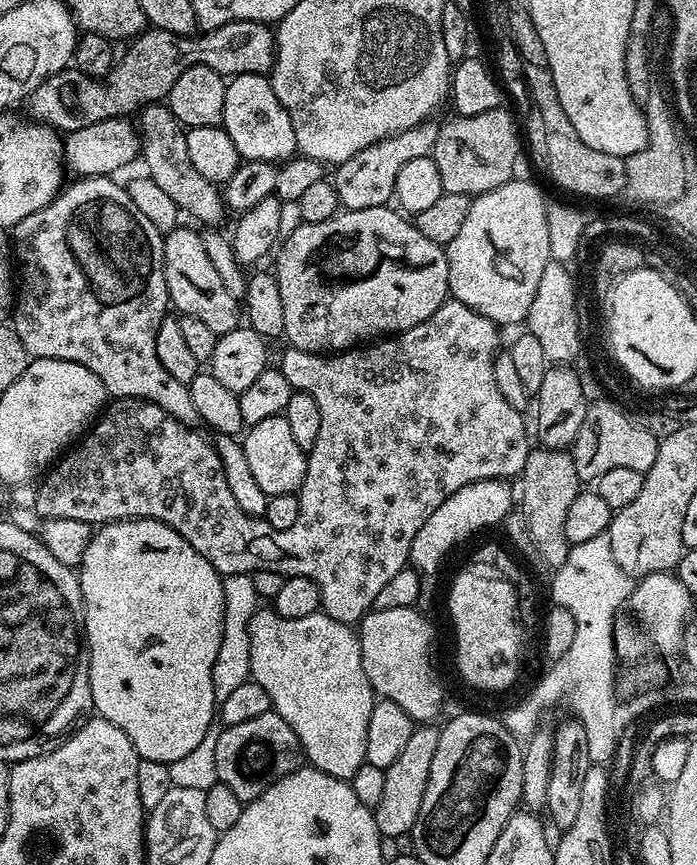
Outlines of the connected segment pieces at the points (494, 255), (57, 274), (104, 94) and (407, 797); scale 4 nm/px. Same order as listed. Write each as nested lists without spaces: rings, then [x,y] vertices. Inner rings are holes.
[[[510,179],[502,186],[475,197],[468,205],[468,213],[466,220],[462,222],[462,228],[446,246],[448,290],[451,299],[470,306],[498,326],[523,325],[527,321],[530,302],[534,302],[534,293],[542,279],[542,270],[552,259],[550,237],[546,231],[546,197],[540,193],[538,185],[520,179]]]
[[[85,176],[76,178],[52,199],[42,210],[30,214],[30,218],[22,218],[10,236],[14,241],[14,260],[18,265],[18,291],[14,296],[14,303],[10,313],[10,327],[16,333],[18,342],[28,352],[29,357],[37,360],[54,358],[66,362],[78,362],[78,366],[86,366],[93,374],[102,378],[102,386],[106,386],[109,397],[126,400],[149,400],[154,406],[166,410],[178,422],[189,426],[200,424],[198,410],[194,410],[194,402],[190,398],[188,385],[178,382],[164,369],[162,362],[158,362],[158,350],[154,347],[154,338],[158,338],[158,326],[170,312],[170,301],[166,290],[166,274],[164,273],[164,236],[147,218],[130,202],[130,194],[122,183],[115,184],[112,176]]]
[[[262,20],[226,22],[226,26],[207,29],[195,38],[181,38],[173,32],[149,27],[127,48],[128,53],[115,61],[104,79],[92,79],[75,66],[46,78],[46,82],[42,82],[42,86],[38,86],[26,101],[26,107],[32,111],[29,112],[31,119],[67,134],[110,116],[127,117],[143,105],[163,101],[170,86],[178,82],[178,74],[193,62],[210,66],[210,70],[225,78],[267,73],[274,59],[274,32]],[[80,108],[84,112],[80,112]]]
[[[435,723],[413,727],[402,754],[398,754],[398,759],[384,769],[386,783],[382,789],[382,798],[374,809],[374,819],[381,836],[396,837],[411,833],[418,818],[418,810],[422,810],[422,798],[426,795],[426,782],[430,778],[430,766],[434,762],[434,750],[438,750],[439,737],[440,728]]]

